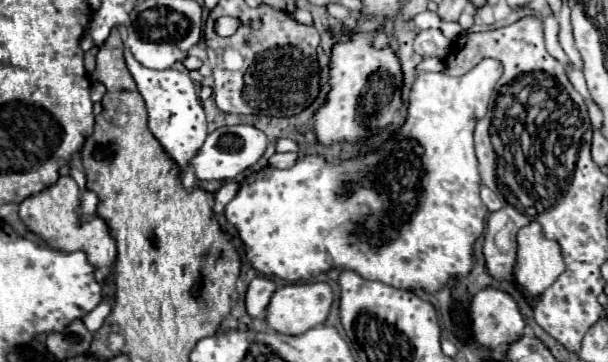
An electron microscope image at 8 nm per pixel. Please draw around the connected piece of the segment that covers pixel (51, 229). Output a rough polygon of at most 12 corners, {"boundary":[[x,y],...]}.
{"boundary":[[70,175],[20,203],[32,233],[84,251],[106,281],[116,245],[102,219],[78,219]]}

